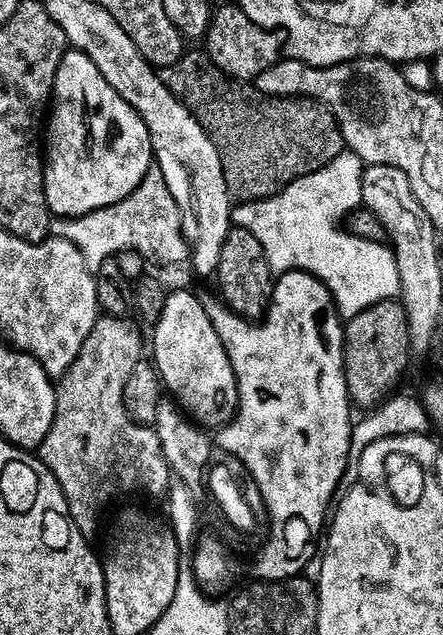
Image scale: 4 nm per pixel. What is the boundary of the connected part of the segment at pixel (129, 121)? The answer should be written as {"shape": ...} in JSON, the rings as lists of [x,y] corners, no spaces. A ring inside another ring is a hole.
{"shape":[[[76,50],[65,53],[65,61],[57,75],[55,107],[47,124],[47,152],[49,177],[46,180],[44,177],[43,187],[49,211],[57,218],[86,216],[123,202],[141,187],[155,164],[151,134],[141,115],[119,95],[115,86],[107,82],[107,78],[103,78],[99,66],[95,66],[87,54]],[[127,140],[133,140],[133,146],[137,146],[137,156],[125,156]]]}

